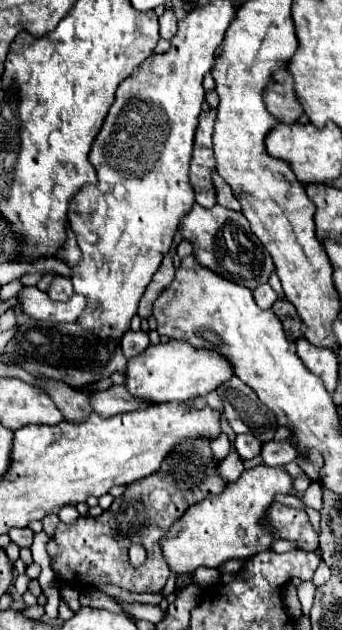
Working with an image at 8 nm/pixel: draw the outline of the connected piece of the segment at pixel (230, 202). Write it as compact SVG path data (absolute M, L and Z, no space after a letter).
M215 171L215 173L211 173L211 179L213 179L213 185L215 185L215 195L217 195L217 203L219 205L223 205L223 207L227 207L227 209L233 209L233 211L239 211L241 209L241 205L239 205L239 201L233 197L233 193L231 193L231 187L219 177L219 173Z

